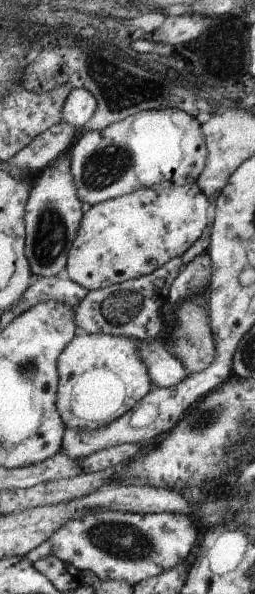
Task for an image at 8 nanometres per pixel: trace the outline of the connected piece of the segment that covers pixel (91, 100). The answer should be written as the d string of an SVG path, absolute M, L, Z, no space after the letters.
M73 89L65 101L64 121L81 129L94 116L97 106L97 98L91 91Z

